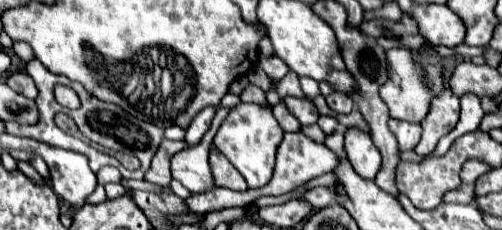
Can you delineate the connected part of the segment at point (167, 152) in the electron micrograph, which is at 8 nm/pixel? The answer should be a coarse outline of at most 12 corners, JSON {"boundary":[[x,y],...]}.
{"boundary":[[164,139],[144,179],[168,189],[170,159],[190,147],[186,141]]}

